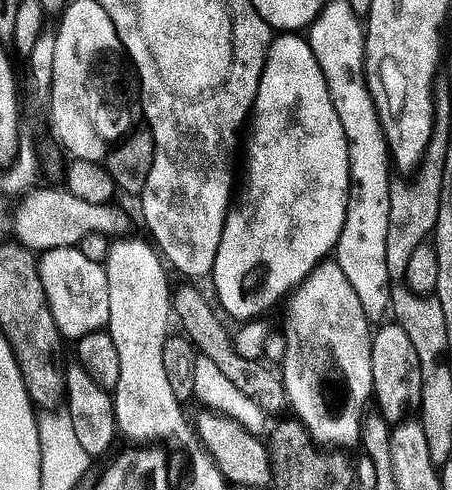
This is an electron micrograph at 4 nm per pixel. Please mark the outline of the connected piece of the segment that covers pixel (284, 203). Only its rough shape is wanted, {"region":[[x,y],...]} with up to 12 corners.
{"region":[[278,35],[212,274],[265,318],[337,250],[350,148],[305,36]]}

